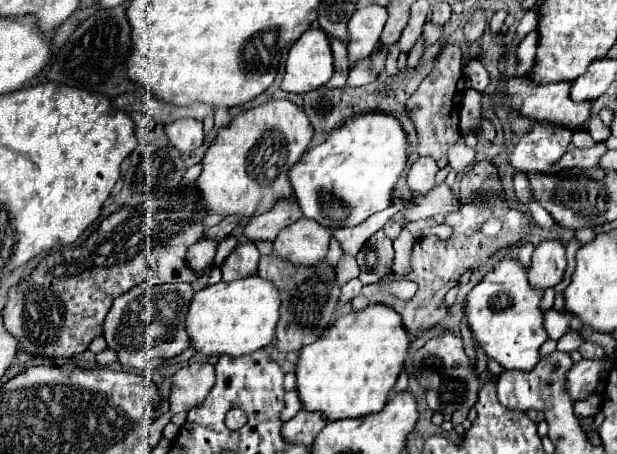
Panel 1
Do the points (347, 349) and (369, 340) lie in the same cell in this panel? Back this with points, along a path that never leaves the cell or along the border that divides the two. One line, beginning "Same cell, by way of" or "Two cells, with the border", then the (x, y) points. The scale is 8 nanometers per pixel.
Same cell, by way of (366, 340)

